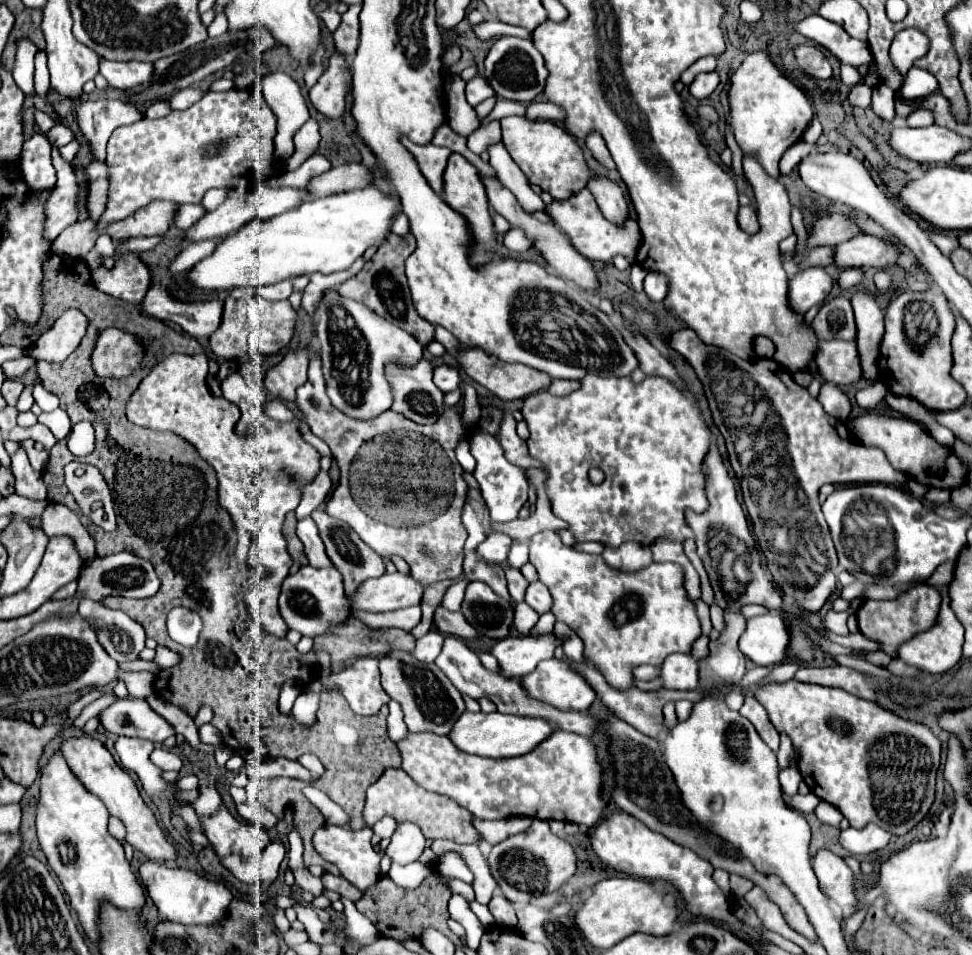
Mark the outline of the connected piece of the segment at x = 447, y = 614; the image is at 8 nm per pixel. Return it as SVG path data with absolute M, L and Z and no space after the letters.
M435 609L435 625L445 635L455 635L455 637L461 637L465 641L479 641L477 629L473 629L461 613Z

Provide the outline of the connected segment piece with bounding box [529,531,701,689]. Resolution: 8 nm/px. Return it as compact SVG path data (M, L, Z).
M543 531L531 539L529 561L535 565L539 581L545 583L553 595L553 615L583 639L583 657L613 689L635 687L635 667L661 665L663 659L675 651L691 651L691 643L701 635L701 625L693 603L683 589L683 571L675 563L651 563L649 569L639 573L619 573L617 569L603 565L601 555L587 555L565 547L555 531Z

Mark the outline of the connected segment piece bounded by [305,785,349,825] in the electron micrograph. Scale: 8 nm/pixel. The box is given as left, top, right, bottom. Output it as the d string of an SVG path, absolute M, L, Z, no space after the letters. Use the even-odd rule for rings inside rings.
M307 785L305 791L307 791L307 799L323 813L323 817L325 817L327 823L331 823L331 825L343 825L345 821L349 821L349 817L345 815L345 811L341 807L337 807L331 799L327 799L319 789L315 789L313 785Z

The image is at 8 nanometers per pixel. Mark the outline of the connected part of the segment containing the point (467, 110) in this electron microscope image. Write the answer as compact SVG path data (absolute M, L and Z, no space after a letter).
M447 73L445 77L445 97L447 97L447 115L445 123L464 137L479 128L479 117L475 109L465 99L465 81L459 75Z

